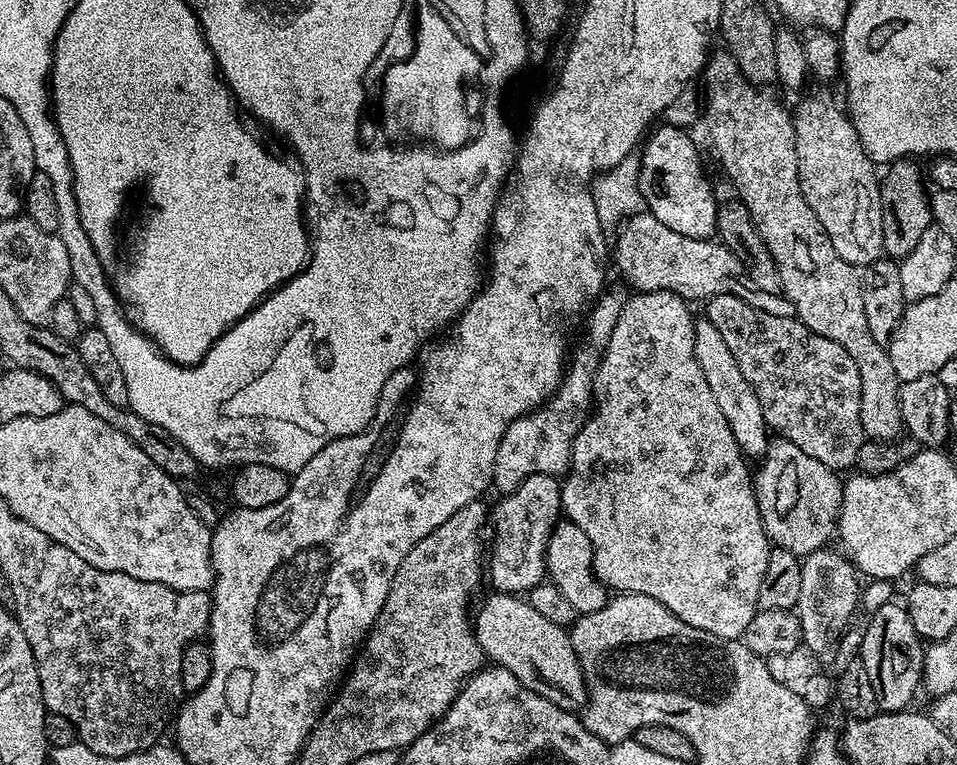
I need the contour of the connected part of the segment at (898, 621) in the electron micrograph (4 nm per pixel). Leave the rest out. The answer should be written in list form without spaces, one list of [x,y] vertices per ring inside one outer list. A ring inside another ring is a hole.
[[[889,602],[883,604],[877,612],[867,617],[868,628],[863,629],[864,641],[860,647],[859,659],[870,674],[874,685],[874,698],[878,698],[881,712],[902,712],[916,696],[916,688],[921,687],[924,675],[925,645],[920,635],[910,622],[910,614],[903,603]]]

